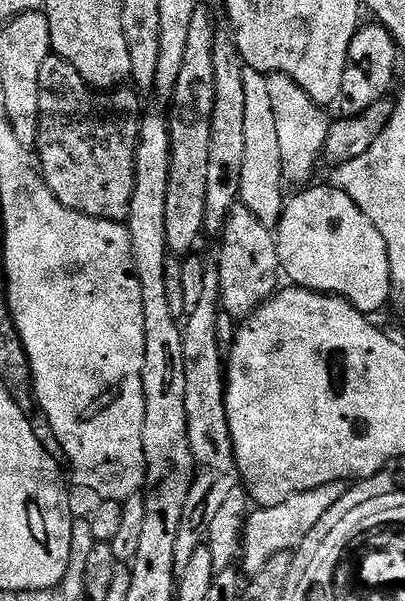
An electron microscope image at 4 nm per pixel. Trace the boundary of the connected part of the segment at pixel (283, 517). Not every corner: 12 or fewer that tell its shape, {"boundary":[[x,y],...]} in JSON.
{"boundary":[[325,482],[268,508],[242,530],[248,577],[291,552],[347,492]]}

